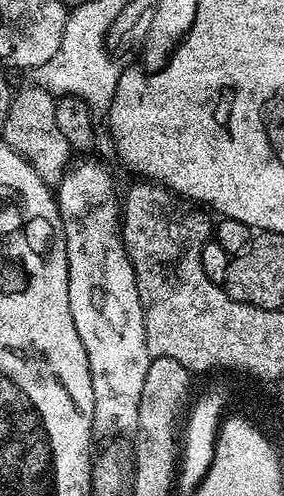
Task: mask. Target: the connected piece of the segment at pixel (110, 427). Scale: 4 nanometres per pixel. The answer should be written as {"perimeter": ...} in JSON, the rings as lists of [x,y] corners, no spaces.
{"perimeter":[[[76,164],[66,171],[61,177],[61,183],[55,188],[67,242],[71,318],[75,322],[75,330],[79,330],[79,342],[83,342],[83,350],[87,350],[89,355],[91,390],[95,394],[94,433],[98,437],[117,436],[121,428],[128,424],[130,427],[139,418],[139,398],[143,394],[143,378],[147,378],[151,357],[147,350],[145,319],[135,282],[135,270],[121,238],[123,208],[119,203],[119,192],[117,196],[117,188],[113,185],[113,176],[101,164]]]}

